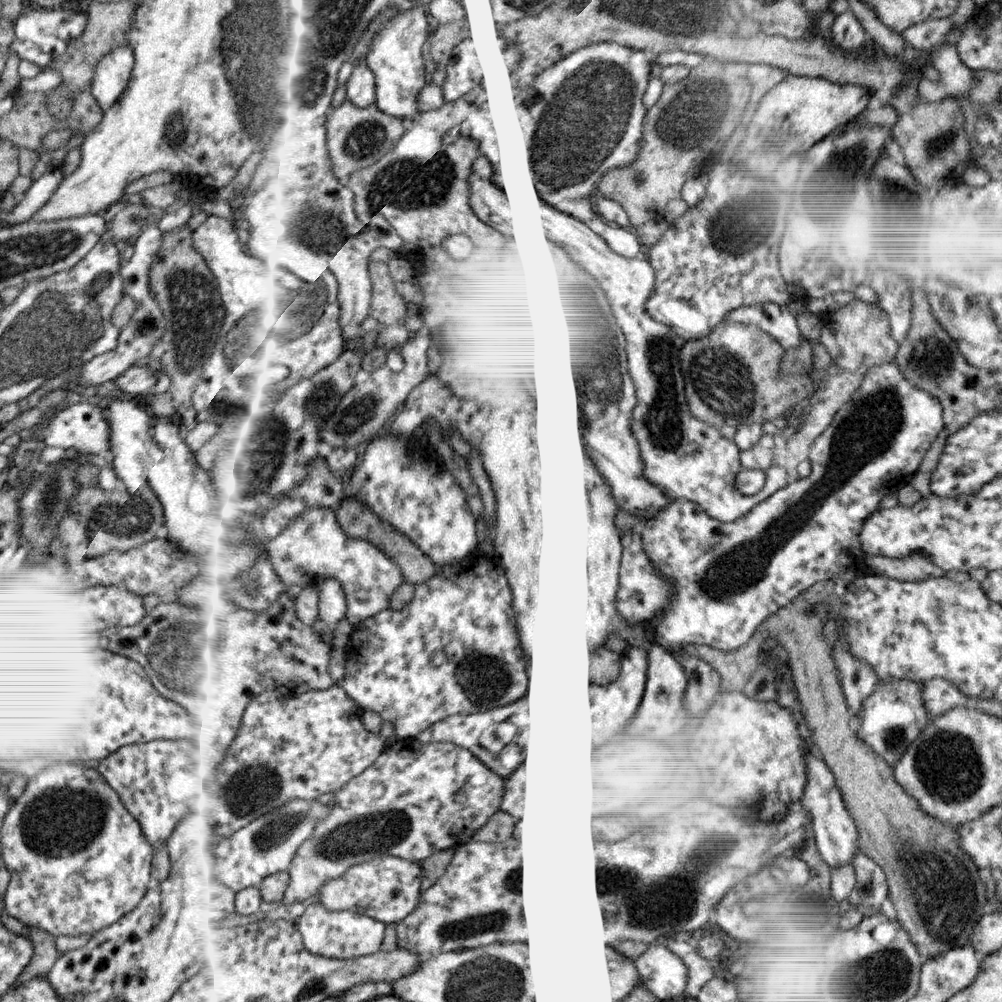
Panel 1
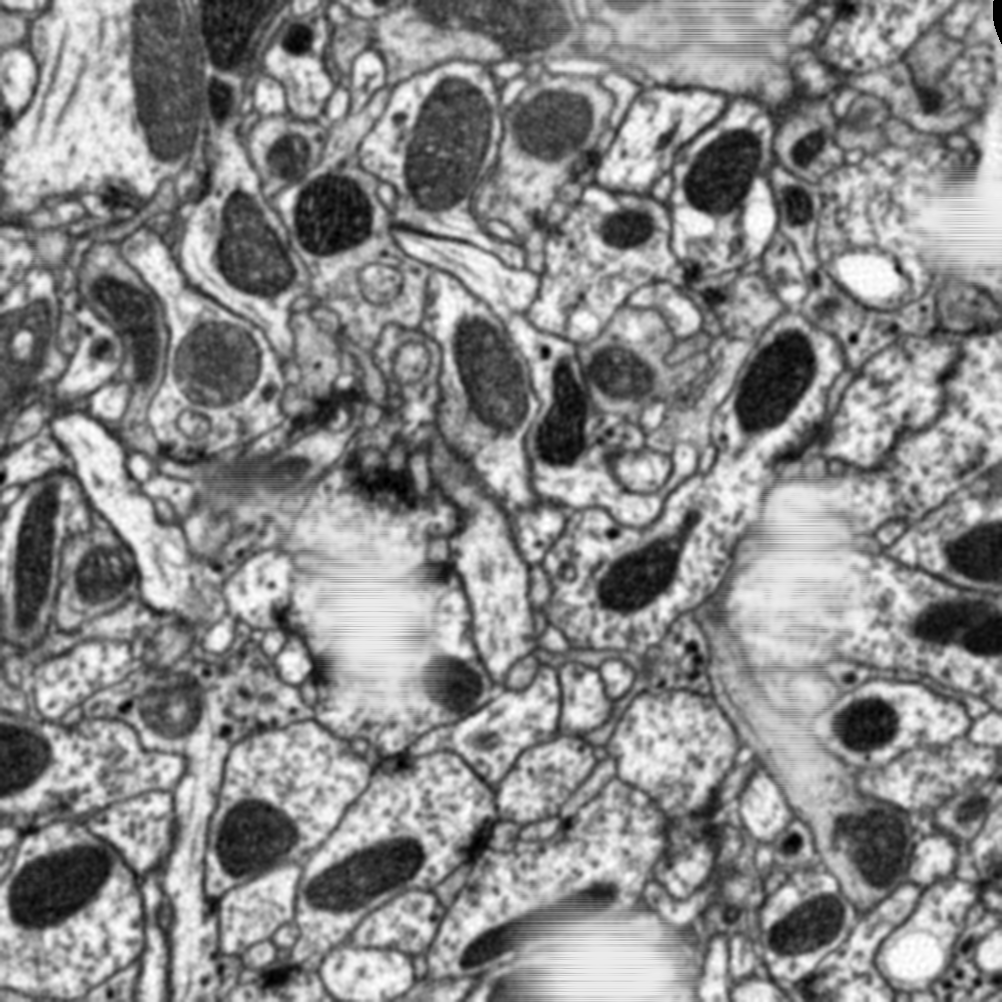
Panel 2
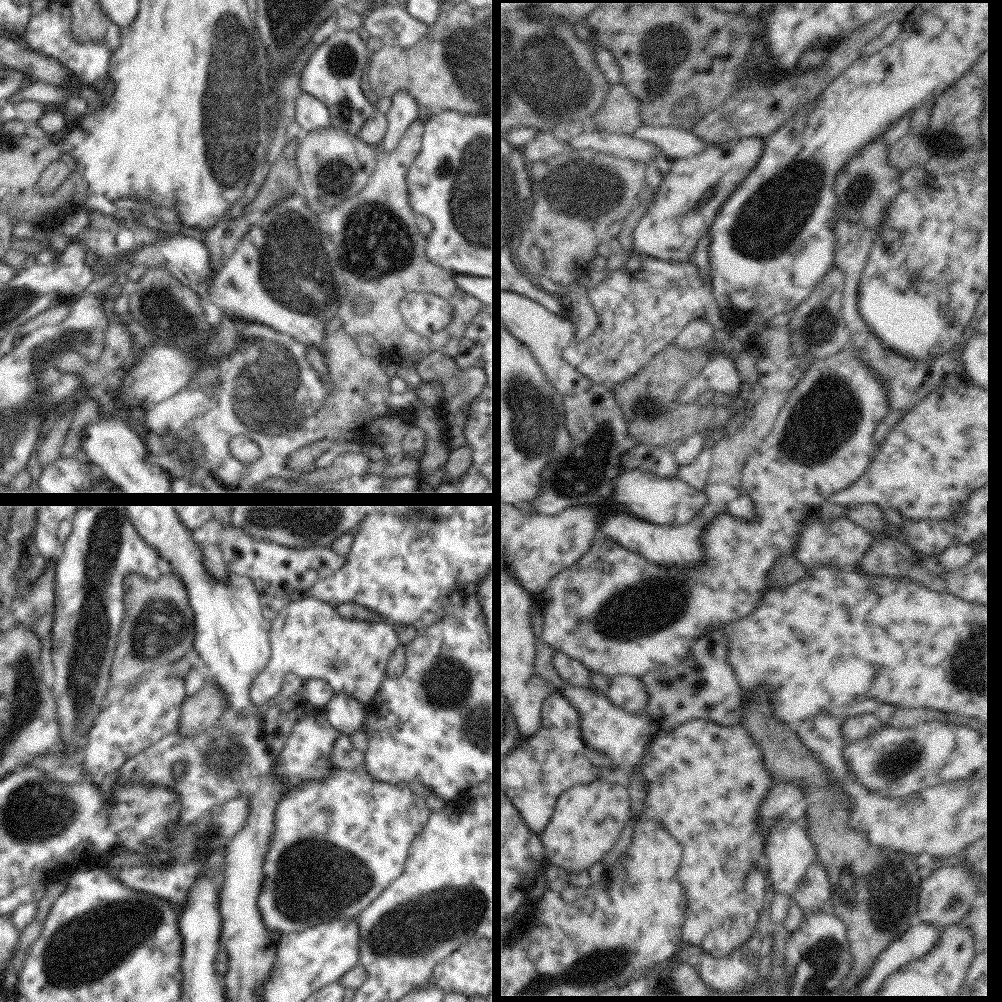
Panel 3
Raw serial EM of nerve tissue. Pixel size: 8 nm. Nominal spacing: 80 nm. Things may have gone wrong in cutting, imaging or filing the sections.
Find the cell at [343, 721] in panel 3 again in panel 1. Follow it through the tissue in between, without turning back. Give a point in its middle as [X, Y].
[331, 603]

